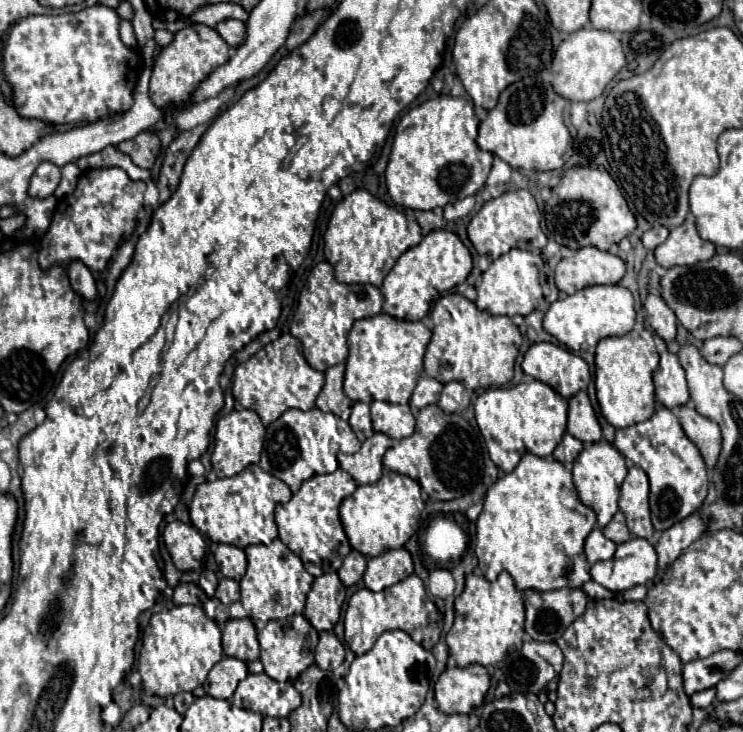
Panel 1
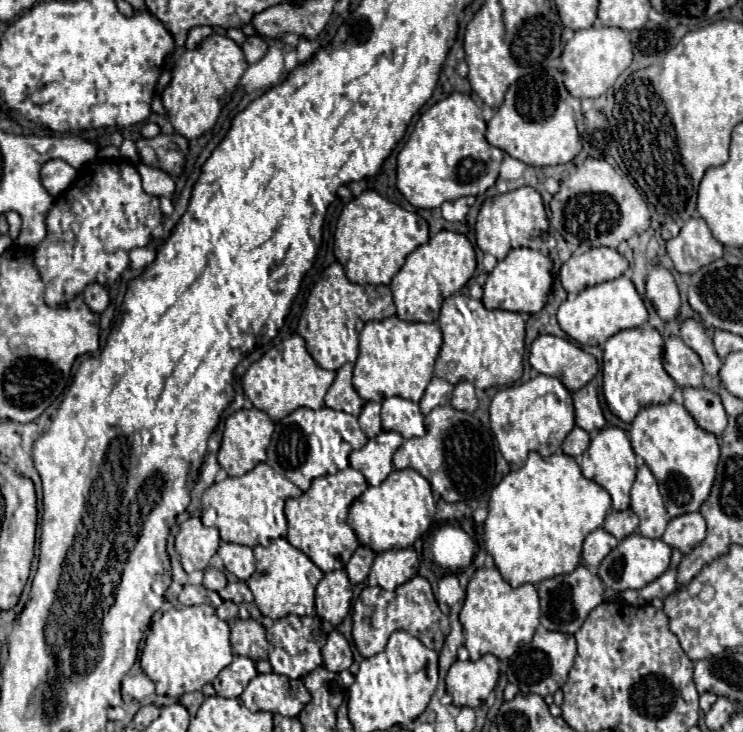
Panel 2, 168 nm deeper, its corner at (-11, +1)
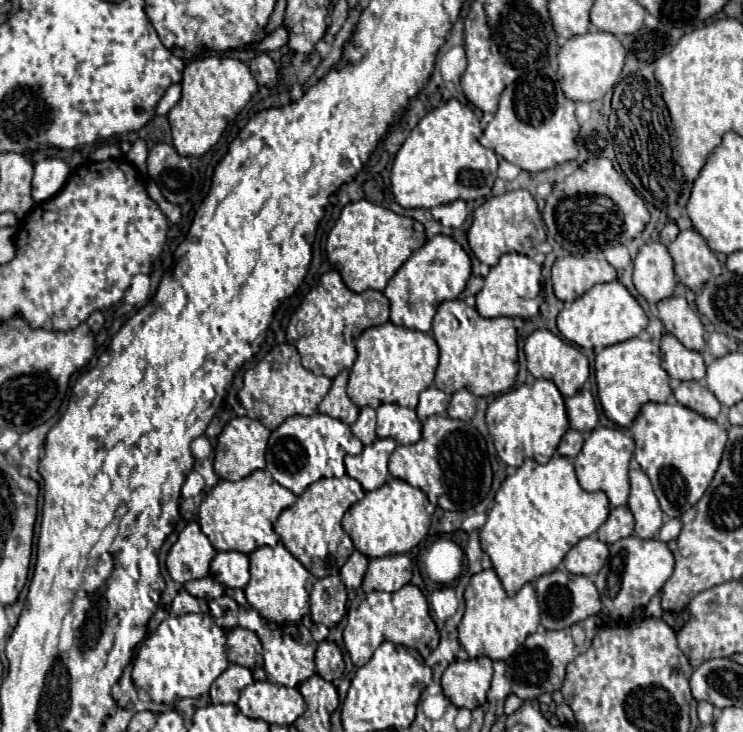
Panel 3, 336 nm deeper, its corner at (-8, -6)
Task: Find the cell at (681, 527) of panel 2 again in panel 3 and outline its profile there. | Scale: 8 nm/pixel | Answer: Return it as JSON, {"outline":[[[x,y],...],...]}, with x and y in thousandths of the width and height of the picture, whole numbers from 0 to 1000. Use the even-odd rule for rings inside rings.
{"outline":[[[898,709],[884,734],[887,734],[890,739],[895,739],[895,742],[903,739],[903,736],[911,736],[914,728],[917,728],[917,720],[919,720],[919,717],[917,717],[914,709]]]}

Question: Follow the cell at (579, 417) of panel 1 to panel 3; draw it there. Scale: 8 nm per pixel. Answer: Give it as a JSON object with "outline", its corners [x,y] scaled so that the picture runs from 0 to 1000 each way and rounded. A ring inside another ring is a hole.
{"outline":[[[782,531],[777,540],[760,545],[766,581],[782,592],[795,589],[803,581],[803,559],[793,531]]]}

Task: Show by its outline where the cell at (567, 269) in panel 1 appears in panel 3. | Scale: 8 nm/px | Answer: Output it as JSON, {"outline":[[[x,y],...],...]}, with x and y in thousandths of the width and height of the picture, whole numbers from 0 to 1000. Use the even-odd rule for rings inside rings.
{"outline":[[[766,348],[744,359],[742,381],[750,408],[774,411],[798,389],[828,384],[830,373],[814,354]]]}

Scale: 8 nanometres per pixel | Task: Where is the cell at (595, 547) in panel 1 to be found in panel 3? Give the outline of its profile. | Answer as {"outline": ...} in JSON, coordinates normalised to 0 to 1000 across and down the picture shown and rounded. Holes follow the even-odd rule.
{"outline":[[[787,734],[777,745],[766,750],[758,761],[758,777],[771,786],[790,786],[798,788],[814,772],[820,761],[820,750],[803,734]]]}

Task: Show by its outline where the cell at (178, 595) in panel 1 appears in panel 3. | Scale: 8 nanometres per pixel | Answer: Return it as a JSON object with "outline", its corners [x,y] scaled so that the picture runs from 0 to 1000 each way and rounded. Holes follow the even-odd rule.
{"outline":[[[244,805],[230,824],[230,837],[236,837],[236,840],[276,837],[276,835],[279,835],[279,824],[273,818],[265,818],[265,816],[254,813],[249,805]]]}

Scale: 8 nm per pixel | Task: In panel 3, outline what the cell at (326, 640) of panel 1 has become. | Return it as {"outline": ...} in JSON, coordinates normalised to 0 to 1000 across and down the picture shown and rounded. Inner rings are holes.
{"outline":[[[432,876],[424,889],[424,908],[437,930],[454,930],[464,914],[459,887],[448,876]]]}

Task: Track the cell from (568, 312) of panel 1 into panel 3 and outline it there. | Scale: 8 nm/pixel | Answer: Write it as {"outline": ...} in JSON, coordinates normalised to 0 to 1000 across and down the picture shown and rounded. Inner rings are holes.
{"outline":[[[822,384],[822,387],[801,389],[787,403],[782,403],[769,417],[763,417],[750,430],[750,447],[763,466],[769,466],[785,477],[809,480],[820,471],[852,463],[863,452],[868,452],[871,430],[868,430],[865,419],[857,414],[857,408],[833,384]]]}

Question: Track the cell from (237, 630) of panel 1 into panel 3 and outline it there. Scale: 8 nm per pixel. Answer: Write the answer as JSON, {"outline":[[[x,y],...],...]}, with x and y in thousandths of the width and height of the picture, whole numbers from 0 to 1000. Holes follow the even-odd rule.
{"outline":[[[316,857],[306,865],[306,898],[311,906],[343,914],[351,906],[349,870],[327,857]]]}

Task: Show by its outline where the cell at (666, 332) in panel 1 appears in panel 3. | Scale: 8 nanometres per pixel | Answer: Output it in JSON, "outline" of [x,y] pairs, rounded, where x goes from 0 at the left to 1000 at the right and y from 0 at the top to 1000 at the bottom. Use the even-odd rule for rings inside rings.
{"outline":[[[876,329],[863,335],[852,362],[852,387],[876,417],[906,403],[906,392],[911,387],[906,373],[908,359],[892,332]]]}

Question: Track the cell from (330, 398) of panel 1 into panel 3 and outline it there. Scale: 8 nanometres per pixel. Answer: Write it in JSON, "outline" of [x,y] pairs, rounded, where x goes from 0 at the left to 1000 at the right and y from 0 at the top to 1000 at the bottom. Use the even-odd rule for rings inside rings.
{"outline":[[[459,507],[459,510],[448,518],[448,526],[445,526],[443,537],[440,537],[437,545],[429,551],[429,561],[437,564],[437,567],[443,567],[443,570],[459,572],[459,575],[467,578],[467,581],[475,581],[475,578],[480,575],[483,556],[475,553],[472,545],[467,542],[467,537],[464,537],[467,515],[470,515],[470,507]]]}

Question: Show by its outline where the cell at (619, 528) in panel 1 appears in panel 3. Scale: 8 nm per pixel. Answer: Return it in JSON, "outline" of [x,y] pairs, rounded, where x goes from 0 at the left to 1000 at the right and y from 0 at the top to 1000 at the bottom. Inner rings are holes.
{"outline":[[[844,690],[822,693],[822,701],[820,701],[817,712],[803,725],[803,736],[822,745],[822,742],[828,742],[838,734],[852,731],[852,717],[855,717],[855,709],[852,709]]]}

